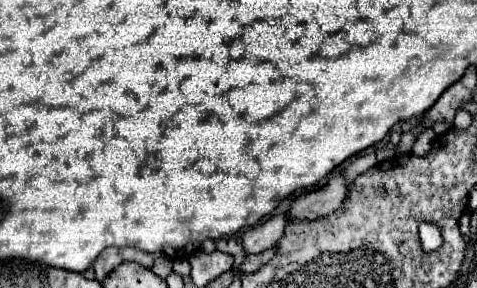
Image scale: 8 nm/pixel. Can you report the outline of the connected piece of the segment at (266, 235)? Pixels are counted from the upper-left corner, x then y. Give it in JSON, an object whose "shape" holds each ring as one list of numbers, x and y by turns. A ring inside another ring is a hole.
{"shape":[[276,215,276,217,270,217,266,223,260,223,252,229,248,229,242,235,244,253,250,255,250,253,260,253,260,251,272,249,278,243,278,239,282,237,284,225,286,225,286,215]]}

